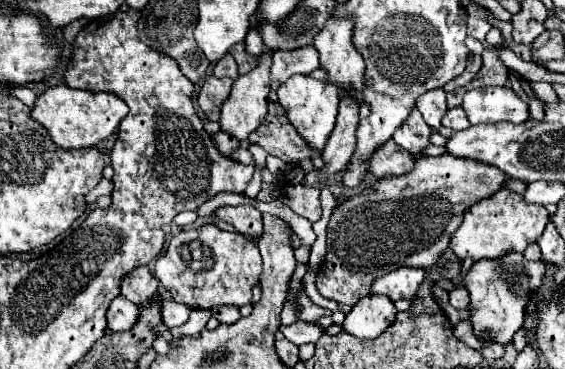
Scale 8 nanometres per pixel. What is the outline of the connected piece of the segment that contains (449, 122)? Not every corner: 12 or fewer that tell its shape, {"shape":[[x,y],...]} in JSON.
{"shape":[[462,106],[448,110],[442,126],[458,130],[470,128]]}

